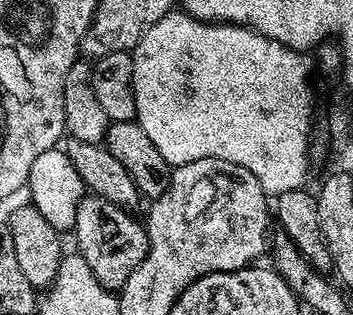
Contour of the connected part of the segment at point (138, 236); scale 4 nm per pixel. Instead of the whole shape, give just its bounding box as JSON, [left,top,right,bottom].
[76,193,149,293]

